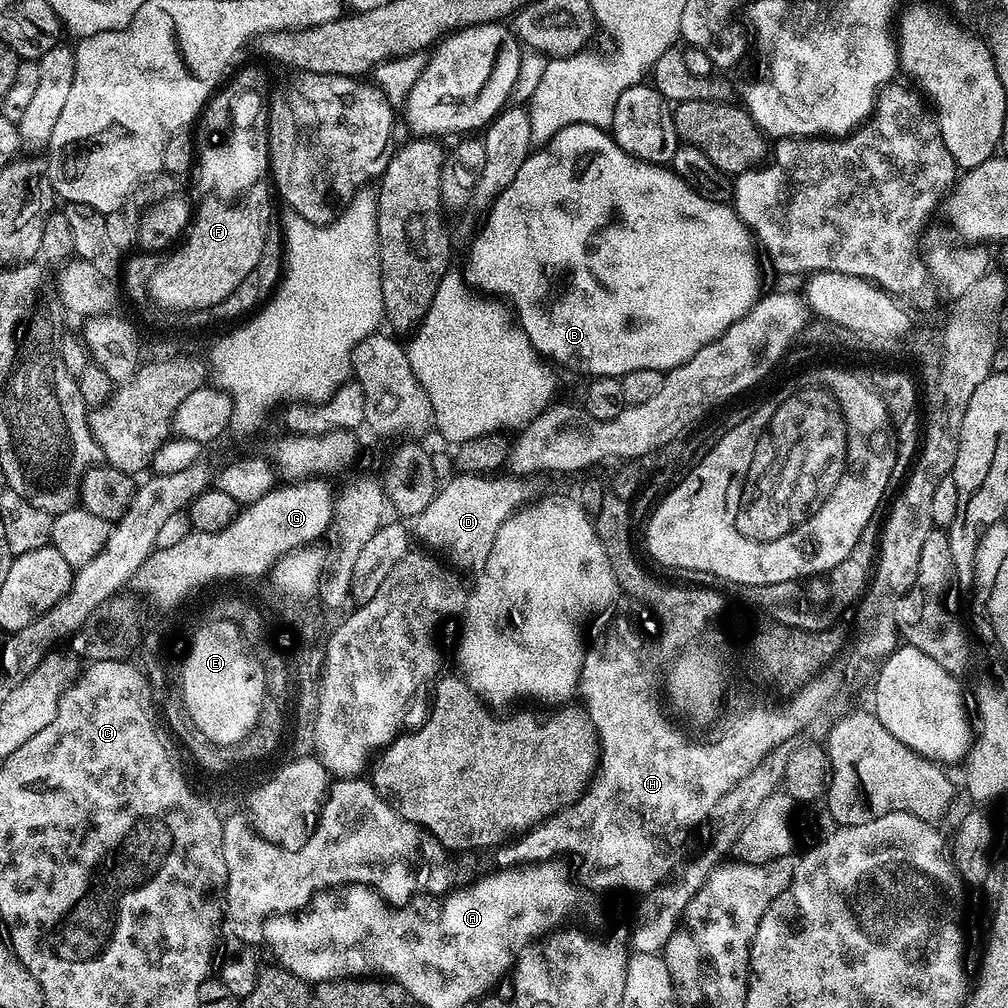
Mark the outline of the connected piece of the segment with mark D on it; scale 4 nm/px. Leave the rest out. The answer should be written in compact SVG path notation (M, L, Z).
M457 473L456 477L441 485L426 510L415 517L415 537L417 534L429 551L453 569L478 574L486 566L498 530L513 513L530 502L528 500L534 492L531 482L531 479L513 474L478 476Z

